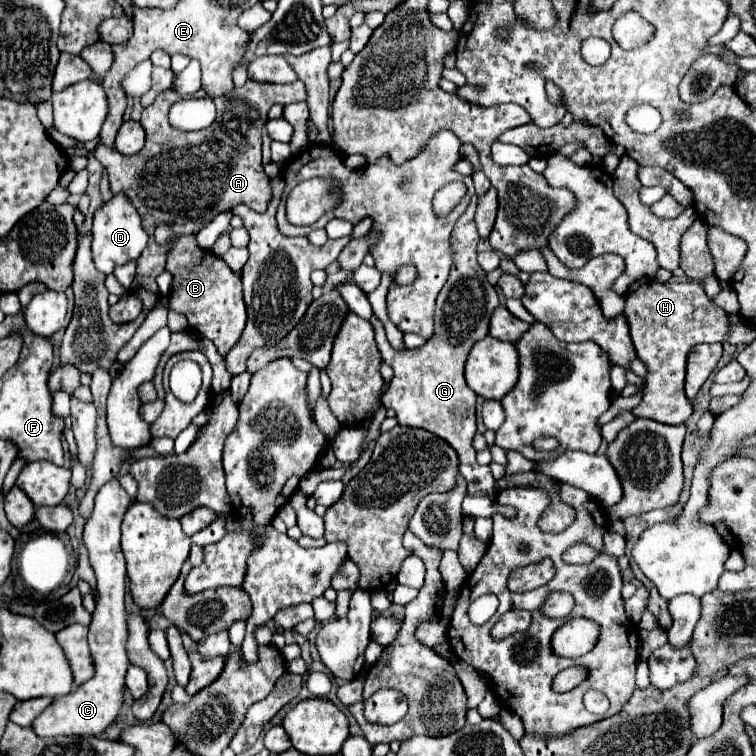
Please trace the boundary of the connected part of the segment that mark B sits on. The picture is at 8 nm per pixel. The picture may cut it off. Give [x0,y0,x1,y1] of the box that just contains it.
[166,236,246,356]

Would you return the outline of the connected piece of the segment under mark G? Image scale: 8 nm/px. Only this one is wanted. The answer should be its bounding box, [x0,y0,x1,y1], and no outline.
[370,195,500,496]

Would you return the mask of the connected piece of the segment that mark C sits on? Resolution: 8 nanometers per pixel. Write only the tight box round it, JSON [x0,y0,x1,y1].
[32,480,130,736]

